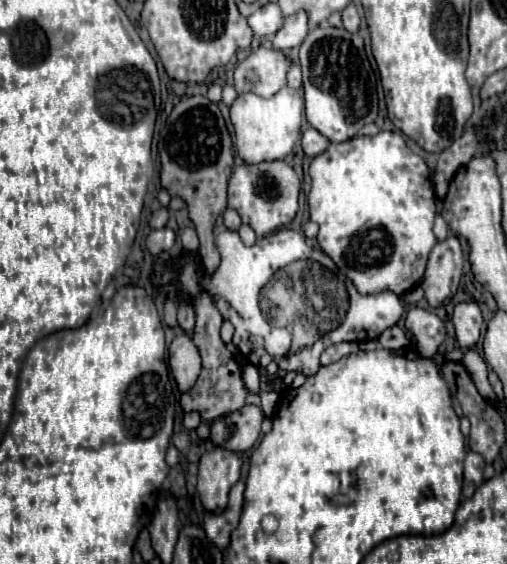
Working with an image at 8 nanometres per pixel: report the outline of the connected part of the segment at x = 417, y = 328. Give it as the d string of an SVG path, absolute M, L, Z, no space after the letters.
M412 307L408 311L406 327L416 337L422 357L434 357L446 339L446 323L438 315L420 307Z

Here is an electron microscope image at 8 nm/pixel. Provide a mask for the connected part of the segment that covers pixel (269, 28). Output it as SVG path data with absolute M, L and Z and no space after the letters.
M266 3L248 17L248 23L252 25L252 31L256 35L266 37L266 35L274 35L274 29L280 29L284 25L284 15L278 3Z

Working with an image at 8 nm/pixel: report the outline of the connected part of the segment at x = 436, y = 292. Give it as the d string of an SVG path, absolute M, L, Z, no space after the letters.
M456 237L438 243L428 259L422 289L430 307L444 307L452 301L462 277L462 249Z

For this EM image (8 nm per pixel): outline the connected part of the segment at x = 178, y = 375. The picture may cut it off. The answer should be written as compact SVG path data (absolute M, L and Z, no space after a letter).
M188 333L176 335L174 341L170 343L168 351L170 351L168 363L170 363L172 375L178 383L178 389L188 391L196 383L196 377L200 375L200 369L202 369L200 351Z

